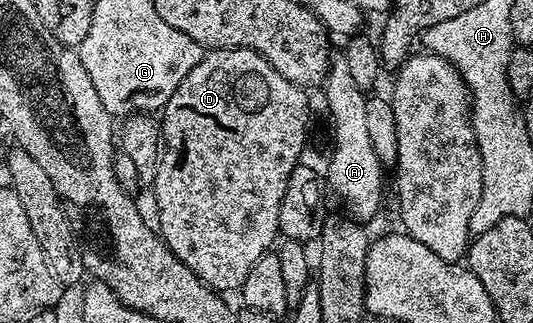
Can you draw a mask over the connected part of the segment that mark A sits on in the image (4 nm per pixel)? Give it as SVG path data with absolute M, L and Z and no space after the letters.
M338 55L330 62L330 68L326 70L326 109L330 112L330 121L334 124L334 150L330 153L330 166L324 169L324 177L328 182L328 189L342 200L342 205L347 214L359 223L367 223L378 213L378 208L382 205L382 173L384 166L380 159L376 159L376 151L372 151L372 142L366 130L366 106L367 94L352 80L352 75L348 72L348 63L345 56Z

